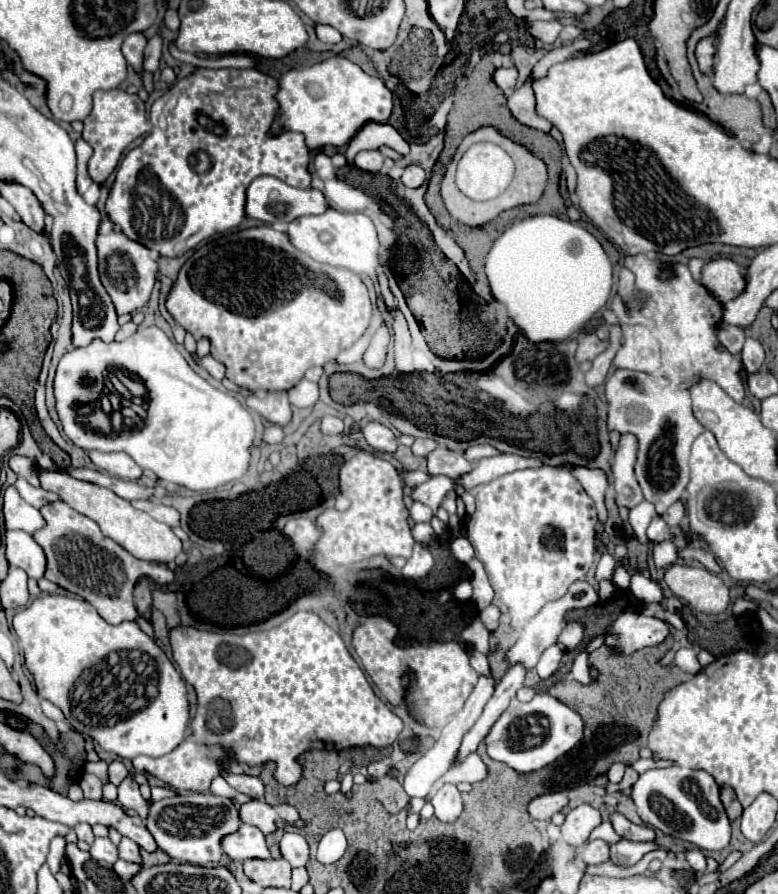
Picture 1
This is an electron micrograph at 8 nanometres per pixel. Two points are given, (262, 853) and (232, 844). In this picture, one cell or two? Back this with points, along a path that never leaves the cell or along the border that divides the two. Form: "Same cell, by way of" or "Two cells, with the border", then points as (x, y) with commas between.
Same cell, by way of (246, 851)

